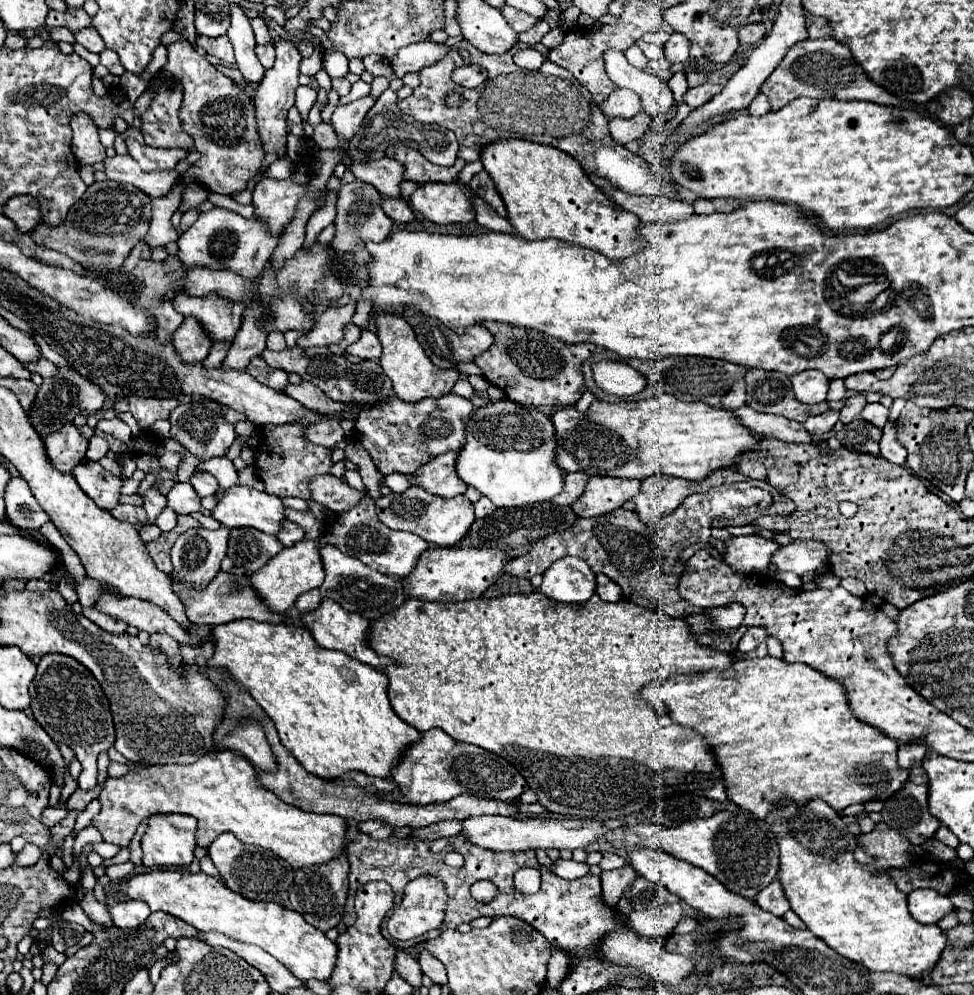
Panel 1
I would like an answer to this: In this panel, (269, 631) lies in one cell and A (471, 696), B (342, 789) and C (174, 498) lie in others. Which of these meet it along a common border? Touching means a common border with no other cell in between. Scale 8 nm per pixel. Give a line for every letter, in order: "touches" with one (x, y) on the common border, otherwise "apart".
A: touches (394, 708)
B: touches (312, 772)
C: apart

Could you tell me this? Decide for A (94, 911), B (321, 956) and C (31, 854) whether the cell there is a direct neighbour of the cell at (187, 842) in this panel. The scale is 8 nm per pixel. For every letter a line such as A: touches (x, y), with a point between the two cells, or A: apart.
A: apart
B: touches (172, 868)
C: apart

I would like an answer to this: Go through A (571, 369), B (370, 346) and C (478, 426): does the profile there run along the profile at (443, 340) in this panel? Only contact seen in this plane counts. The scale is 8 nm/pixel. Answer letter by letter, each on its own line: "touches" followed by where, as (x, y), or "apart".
A: touches (492, 342)
B: apart
C: apart

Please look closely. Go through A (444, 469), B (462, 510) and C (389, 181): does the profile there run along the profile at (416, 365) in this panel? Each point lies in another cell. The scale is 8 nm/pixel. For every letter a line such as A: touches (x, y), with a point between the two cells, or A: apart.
A: apart
B: apart
C: apart

